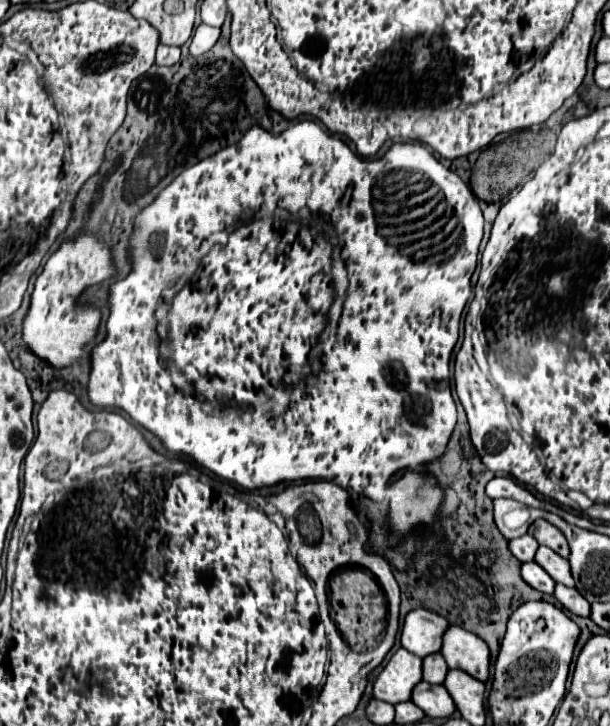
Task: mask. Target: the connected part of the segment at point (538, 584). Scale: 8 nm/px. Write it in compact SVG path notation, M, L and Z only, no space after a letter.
M526 562L522 564L522 578L536 590L540 592L546 592L546 594L552 594L554 592L554 586L556 582L550 578L550 574L546 574L546 570L536 564L536 562Z

